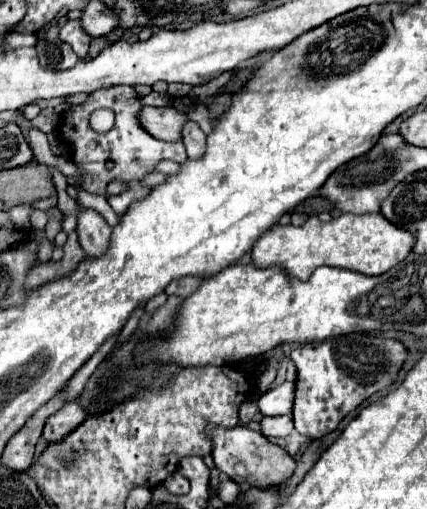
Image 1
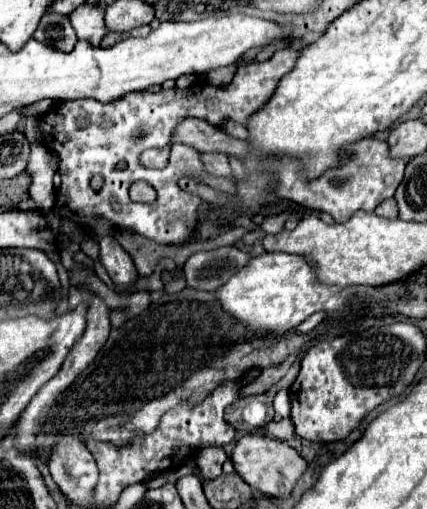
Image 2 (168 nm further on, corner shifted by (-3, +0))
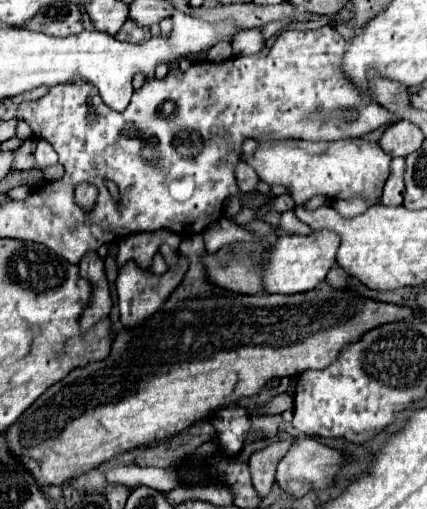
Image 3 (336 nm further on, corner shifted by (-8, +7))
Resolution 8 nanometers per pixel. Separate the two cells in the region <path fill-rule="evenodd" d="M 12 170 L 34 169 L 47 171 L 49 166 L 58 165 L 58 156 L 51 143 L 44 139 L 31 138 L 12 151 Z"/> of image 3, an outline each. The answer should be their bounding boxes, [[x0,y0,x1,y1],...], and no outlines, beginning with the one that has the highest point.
[[12,138,36,170],[34,139,58,174]]

